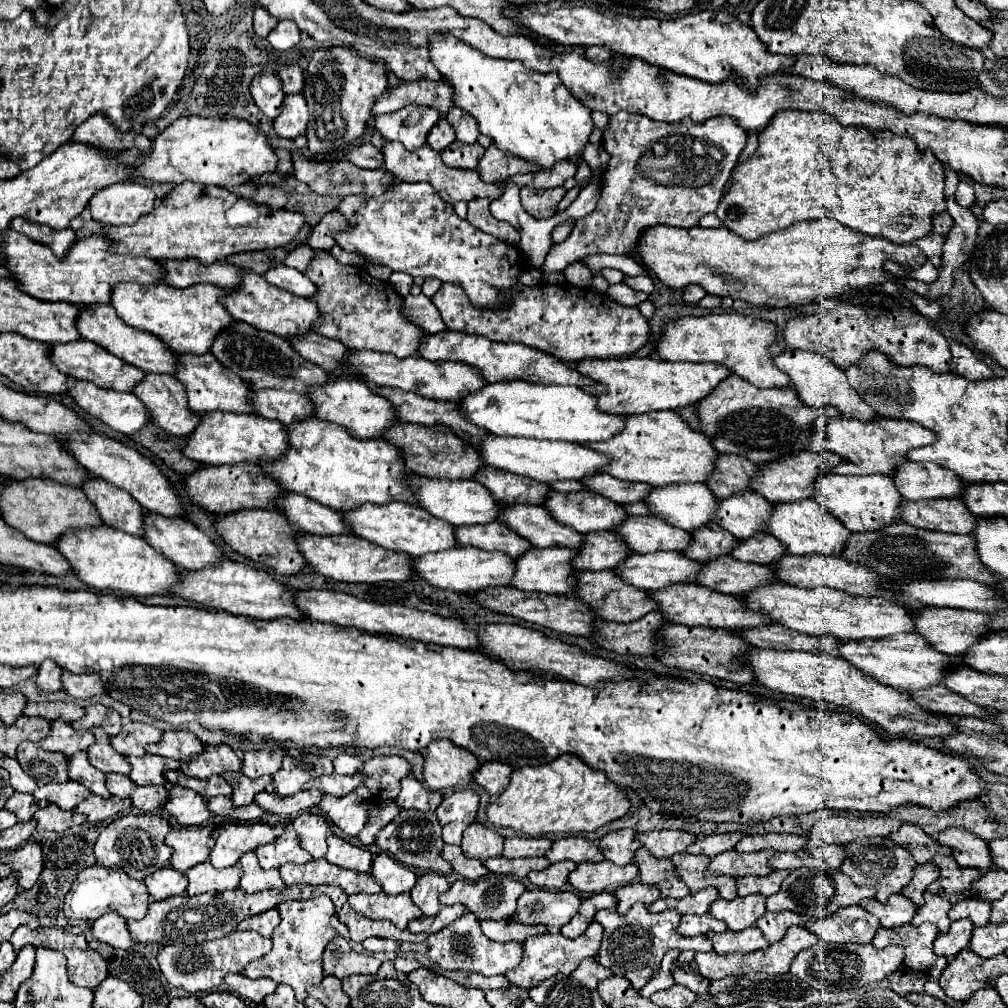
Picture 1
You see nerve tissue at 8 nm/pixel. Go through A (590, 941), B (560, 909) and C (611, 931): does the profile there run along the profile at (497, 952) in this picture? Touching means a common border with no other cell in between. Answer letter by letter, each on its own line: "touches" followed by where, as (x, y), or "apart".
A: touches (520, 960)
B: apart
C: apart

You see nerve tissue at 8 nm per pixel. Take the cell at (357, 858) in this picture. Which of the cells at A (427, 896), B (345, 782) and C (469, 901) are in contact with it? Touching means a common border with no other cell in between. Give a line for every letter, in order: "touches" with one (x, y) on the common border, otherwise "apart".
A: apart
B: apart
C: apart

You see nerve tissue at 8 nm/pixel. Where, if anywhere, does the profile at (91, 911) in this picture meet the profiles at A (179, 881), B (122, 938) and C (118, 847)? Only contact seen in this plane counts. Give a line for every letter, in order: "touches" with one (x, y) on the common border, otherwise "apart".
A: touches (147, 889)
B: touches (108, 913)
C: touches (122, 869)

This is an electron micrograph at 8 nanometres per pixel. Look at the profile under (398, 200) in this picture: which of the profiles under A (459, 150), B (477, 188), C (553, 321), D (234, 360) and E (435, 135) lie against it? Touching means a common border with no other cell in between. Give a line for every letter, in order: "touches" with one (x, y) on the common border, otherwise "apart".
A: apart
B: touches (430, 185)
C: touches (472, 302)
D: apart
E: apart

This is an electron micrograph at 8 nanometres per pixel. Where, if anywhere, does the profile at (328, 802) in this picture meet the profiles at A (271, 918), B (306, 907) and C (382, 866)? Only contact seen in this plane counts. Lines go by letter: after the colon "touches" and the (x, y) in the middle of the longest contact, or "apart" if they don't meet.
A: apart
B: apart
C: apart

